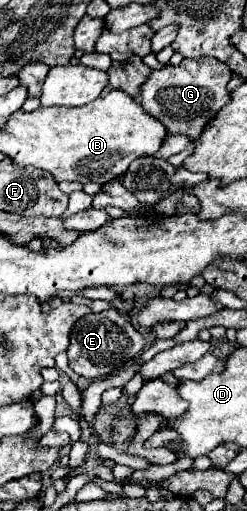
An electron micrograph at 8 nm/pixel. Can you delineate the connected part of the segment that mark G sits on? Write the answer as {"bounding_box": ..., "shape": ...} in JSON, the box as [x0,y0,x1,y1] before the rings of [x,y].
{"bounding_box":[141,58,231,142],"shape":[[[201,58],[201,60],[183,60],[179,66],[165,66],[163,70],[153,70],[149,80],[141,88],[141,106],[149,116],[155,116],[167,128],[167,134],[185,134],[191,142],[199,140],[203,128],[217,116],[217,112],[229,102],[227,82],[231,80],[231,70],[227,64],[215,58]]]}

